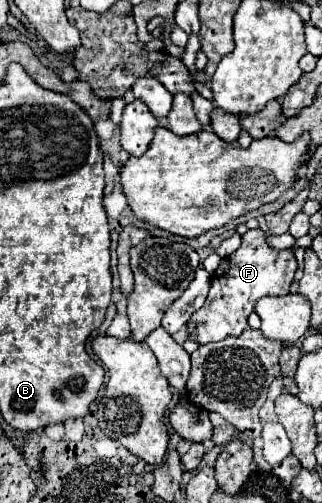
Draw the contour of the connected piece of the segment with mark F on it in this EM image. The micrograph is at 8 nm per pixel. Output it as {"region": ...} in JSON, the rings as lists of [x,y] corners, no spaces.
{"region":[[[249,230],[247,234],[243,234],[239,250],[221,260],[217,272],[213,274],[205,306],[197,310],[189,320],[189,332],[195,334],[195,340],[199,344],[219,342],[227,336],[239,336],[245,330],[247,318],[253,312],[257,300],[265,296],[289,294],[295,270],[297,258],[293,254],[293,248],[275,250],[265,242],[263,230]]]}

